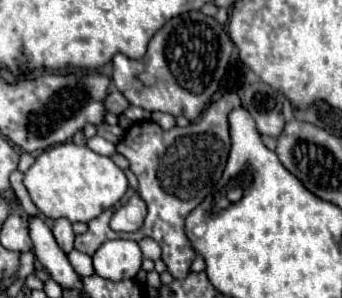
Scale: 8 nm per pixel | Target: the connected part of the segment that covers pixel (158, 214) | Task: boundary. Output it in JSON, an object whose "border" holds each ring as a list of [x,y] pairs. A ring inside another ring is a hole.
{"border":[[[225,93],[219,101],[211,103],[201,119],[197,123],[191,123],[187,127],[173,127],[169,131],[161,129],[153,121],[141,121],[127,129],[123,141],[117,145],[117,151],[125,155],[131,163],[131,171],[139,179],[139,197],[147,205],[147,217],[139,231],[135,233],[115,233],[109,227],[111,215],[129,201],[135,191],[127,191],[125,197],[113,205],[111,209],[103,211],[99,217],[89,221],[89,231],[75,237],[75,249],[93,255],[105,241],[109,239],[133,239],[141,241],[143,237],[155,239],[163,249],[163,261],[167,263],[167,269],[175,279],[185,279],[191,271],[191,263],[197,257],[195,249],[191,247],[187,235],[185,235],[185,217],[211,193],[215,183],[221,179],[221,173],[225,169],[229,149],[231,149],[231,137],[229,137],[229,123],[227,115],[229,111],[241,107],[241,99],[237,93]]]}

